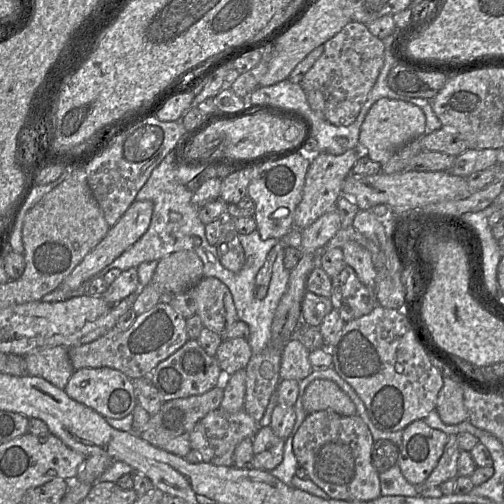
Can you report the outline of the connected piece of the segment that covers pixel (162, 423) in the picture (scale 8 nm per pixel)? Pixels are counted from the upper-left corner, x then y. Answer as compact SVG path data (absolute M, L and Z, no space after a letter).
M223 383L201 395L177 398L166 401L150 419L139 435L153 446L172 454L184 457L191 451L190 434L197 424L209 412L219 409L224 397Z

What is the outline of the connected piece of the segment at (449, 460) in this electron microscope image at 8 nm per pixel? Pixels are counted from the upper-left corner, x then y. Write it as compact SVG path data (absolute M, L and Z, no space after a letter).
M451 434L448 436L448 442L444 452L434 470L421 485L417 485L418 494L427 488L439 487L443 482L456 478L458 474L458 458L461 450L457 443L457 435Z

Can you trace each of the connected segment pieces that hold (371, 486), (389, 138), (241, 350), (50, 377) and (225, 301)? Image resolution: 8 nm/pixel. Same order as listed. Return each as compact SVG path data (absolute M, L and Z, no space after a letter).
M321 410L307 414L304 422L301 424L296 434L294 435L293 450L296 459L299 463L299 466L303 467L306 470L309 479L311 479L324 492L326 492L330 498L337 500L346 500L346 501L370 501L381 496L380 473L376 470L376 468L373 466L372 463L372 447L374 445L374 442L375 441L372 437L372 434L368 426L358 415L344 416L332 410Z
M381 98L371 106L361 125L359 143L367 149L371 160L385 164L403 146L425 133L426 118L419 107L402 100Z
M244 338L222 340L215 355L224 377L244 369L252 356L253 352L248 340Z
M63 346L49 347L24 356L27 373L45 379L64 389L74 372L68 349Z
M203 277L197 284L187 292L195 302L195 315L198 315L204 327L222 334L232 327L238 320L232 294L229 288L218 278Z

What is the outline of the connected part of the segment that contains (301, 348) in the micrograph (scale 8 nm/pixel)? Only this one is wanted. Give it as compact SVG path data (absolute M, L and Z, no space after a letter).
M296 339L288 341L282 351L280 380L297 380L309 376L314 370L309 361L310 351Z

